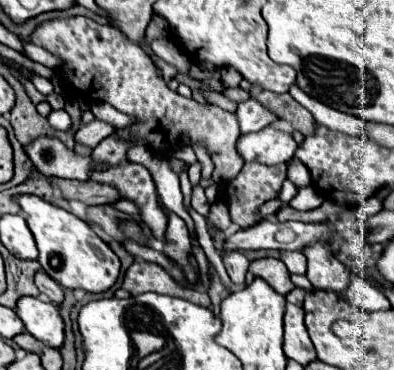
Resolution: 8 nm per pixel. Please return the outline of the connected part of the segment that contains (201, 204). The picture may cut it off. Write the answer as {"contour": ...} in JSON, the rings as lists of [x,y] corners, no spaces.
{"contour":[[[199,184],[193,187],[192,197],[191,197],[191,206],[199,214],[205,217],[209,213],[211,204],[205,196],[204,189]]]}

